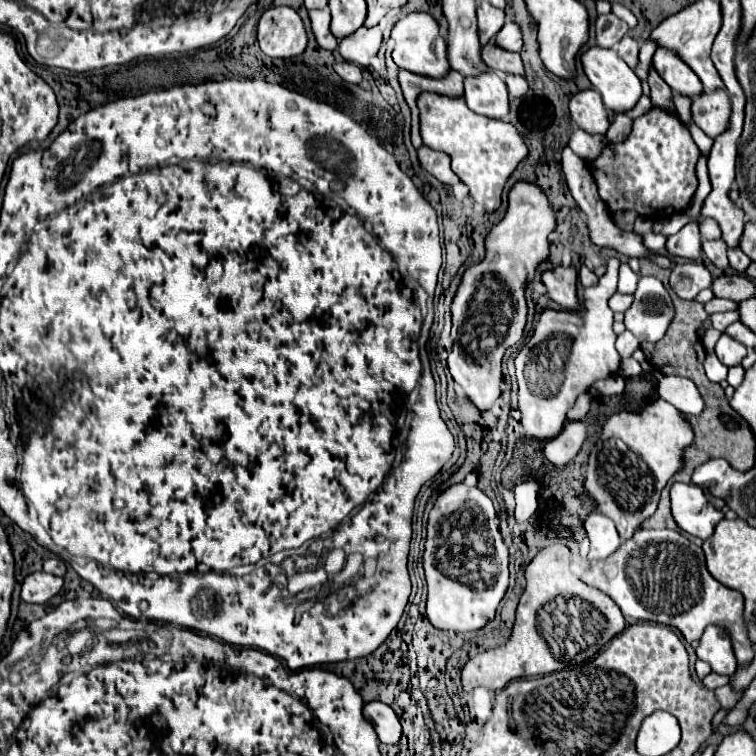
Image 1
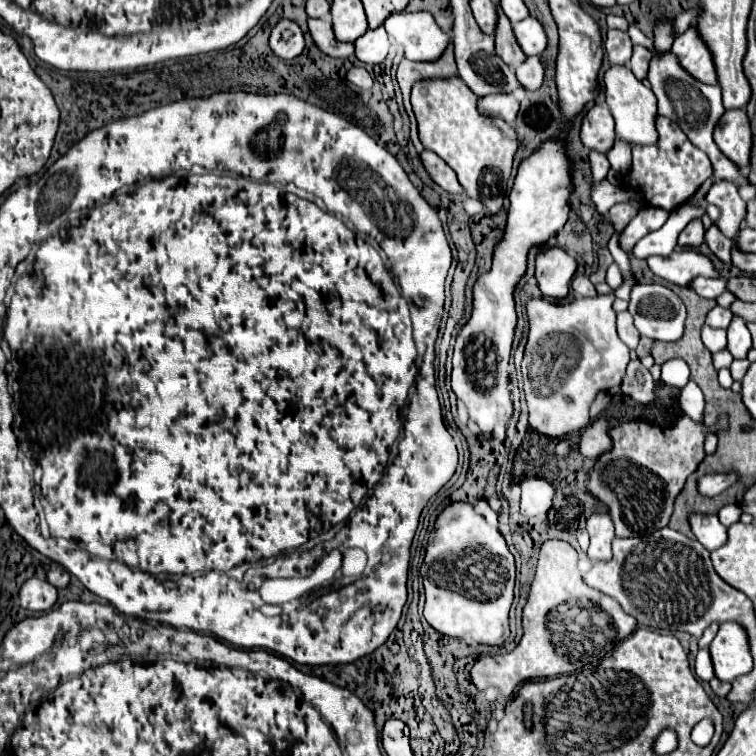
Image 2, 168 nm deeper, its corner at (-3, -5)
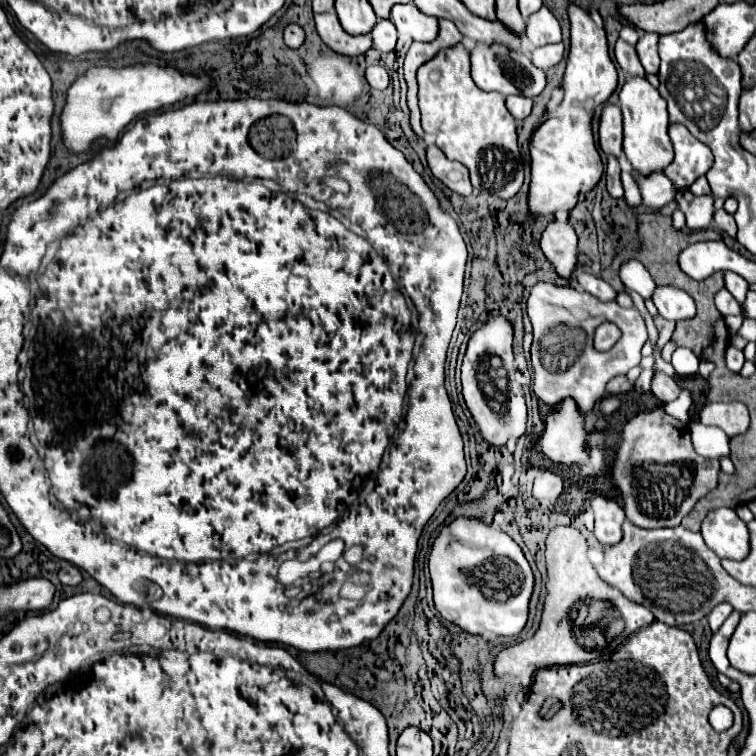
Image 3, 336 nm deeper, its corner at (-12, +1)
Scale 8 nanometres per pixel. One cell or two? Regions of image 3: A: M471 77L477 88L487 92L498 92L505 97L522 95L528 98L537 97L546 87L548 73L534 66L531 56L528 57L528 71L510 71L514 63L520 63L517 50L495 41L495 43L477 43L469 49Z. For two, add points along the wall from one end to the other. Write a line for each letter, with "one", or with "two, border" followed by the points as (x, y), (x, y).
A: one

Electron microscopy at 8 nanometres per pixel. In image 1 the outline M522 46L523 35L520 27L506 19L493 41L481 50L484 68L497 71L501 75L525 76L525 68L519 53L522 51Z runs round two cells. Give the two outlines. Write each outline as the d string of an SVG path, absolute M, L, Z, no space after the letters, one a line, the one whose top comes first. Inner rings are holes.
M506 19L502 29L496 33L492 42L502 50L519 53L522 51L523 35L516 23Z
M493 42L488 43L481 50L483 66L486 69L502 74L515 74L525 76L525 68L520 53L502 50Z

